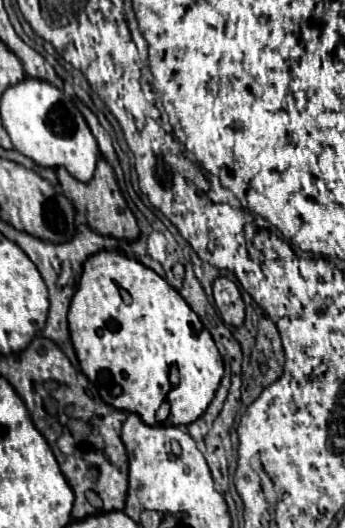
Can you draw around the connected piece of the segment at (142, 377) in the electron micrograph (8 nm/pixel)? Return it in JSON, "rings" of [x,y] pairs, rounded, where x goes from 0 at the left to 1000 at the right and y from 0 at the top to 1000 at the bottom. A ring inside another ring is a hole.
{"rings":[[[284,475],[284,483],[261,483],[261,491],[249,491],[226,547],[203,574],[197,623],[232,699],[261,722],[272,722],[290,752],[348,778],[406,786],[423,805],[452,805],[446,782],[475,756],[487,756],[499,771],[487,801],[545,805],[568,797],[609,767],[649,706],[649,688],[614,634],[522,555],[458,517],[348,475]],[[499,691],[522,703],[516,733],[499,733],[487,722]]]}

